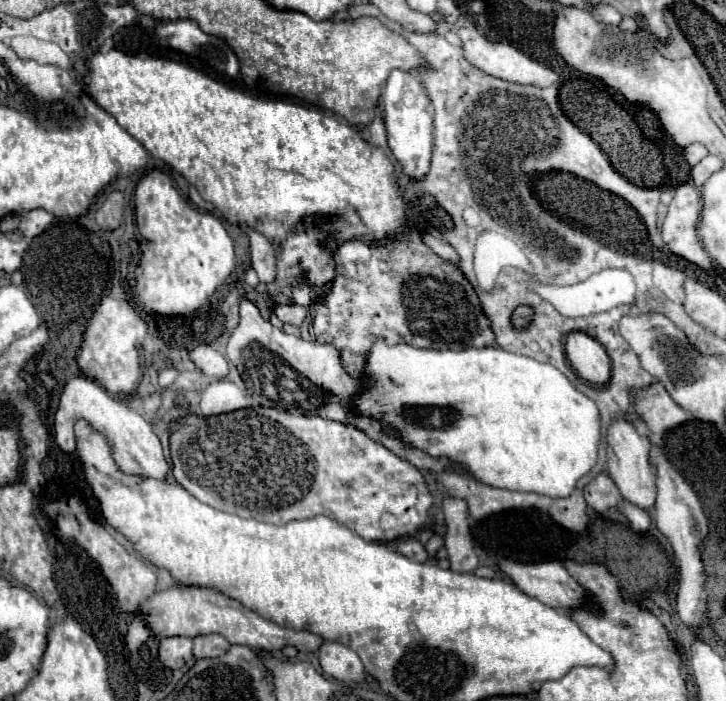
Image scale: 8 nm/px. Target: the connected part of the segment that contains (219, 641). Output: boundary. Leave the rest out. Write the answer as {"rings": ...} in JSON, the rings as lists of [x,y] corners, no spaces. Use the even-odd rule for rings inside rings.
{"rings":[[[198,635],[192,639],[194,641],[194,657],[196,659],[204,659],[204,657],[214,657],[214,655],[224,655],[230,647],[230,643],[218,635]]]}

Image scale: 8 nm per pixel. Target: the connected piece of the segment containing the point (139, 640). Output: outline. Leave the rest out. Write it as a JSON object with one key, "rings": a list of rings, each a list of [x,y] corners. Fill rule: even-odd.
{"rings":[[[136,615],[130,625],[128,625],[128,633],[126,633],[126,647],[132,651],[132,649],[138,649],[148,637],[152,637],[152,631],[146,627],[142,615]]]}

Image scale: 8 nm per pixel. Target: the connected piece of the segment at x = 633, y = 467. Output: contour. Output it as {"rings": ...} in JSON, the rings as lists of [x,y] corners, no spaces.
{"rings":[[[622,419],[612,423],[608,429],[608,473],[622,497],[644,511],[654,507],[654,475],[650,475],[650,459],[646,459],[648,453],[650,439],[638,435],[634,423],[622,423]]]}

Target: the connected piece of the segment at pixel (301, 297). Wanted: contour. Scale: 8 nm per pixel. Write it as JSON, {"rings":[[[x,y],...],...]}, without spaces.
{"rings":[[[306,281],[292,285],[292,299],[296,305],[304,305],[310,307],[312,305],[312,297],[310,297],[310,285]]]}

